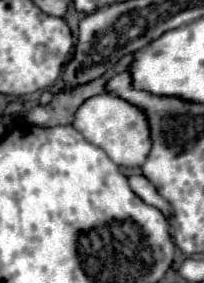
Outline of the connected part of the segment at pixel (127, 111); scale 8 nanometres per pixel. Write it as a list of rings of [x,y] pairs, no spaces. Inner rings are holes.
[[[100,94],[88,98],[74,114],[72,126],[94,146],[102,148],[110,160],[118,166],[126,168],[136,168],[142,166],[144,160],[148,158],[150,152],[150,130],[148,130],[148,120],[142,114],[140,108],[128,104],[126,100],[112,96],[112,94]]]

